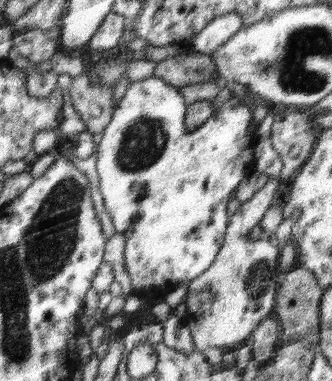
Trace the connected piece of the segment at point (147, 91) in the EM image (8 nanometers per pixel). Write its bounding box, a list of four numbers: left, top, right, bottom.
[98,76,255,295]

